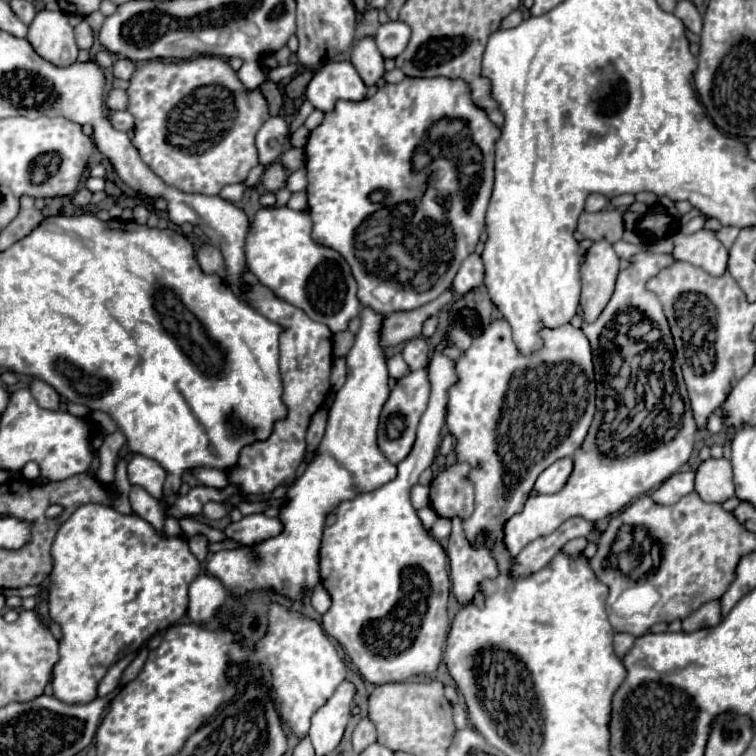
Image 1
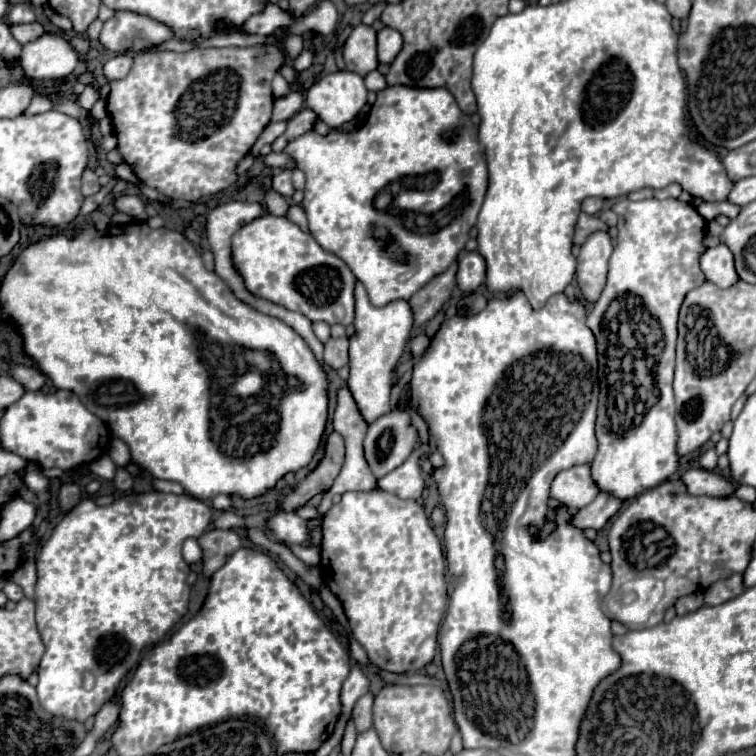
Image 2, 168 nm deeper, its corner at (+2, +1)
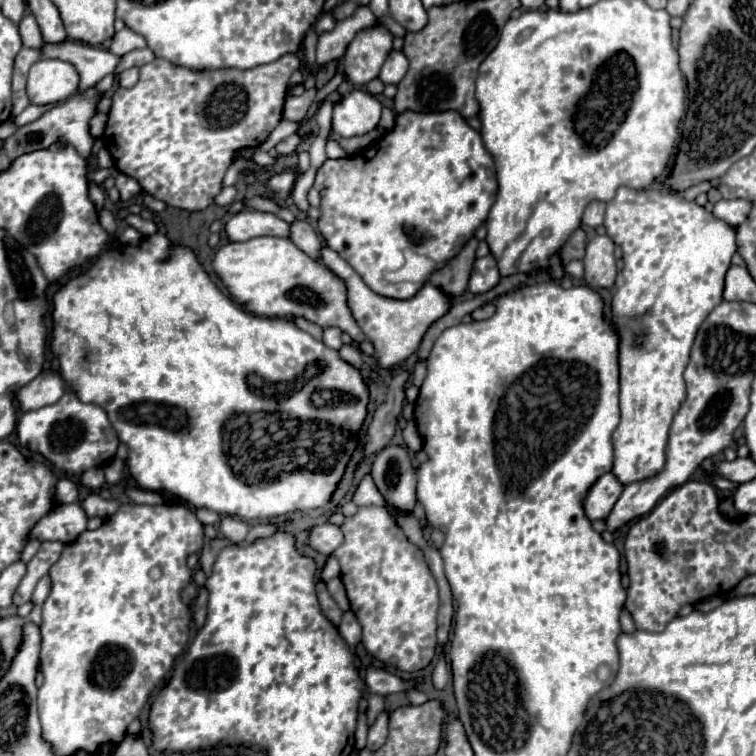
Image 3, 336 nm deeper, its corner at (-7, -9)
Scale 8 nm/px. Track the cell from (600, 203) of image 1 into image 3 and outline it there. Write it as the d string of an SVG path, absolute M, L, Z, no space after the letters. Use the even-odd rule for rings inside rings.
M590 202L584 210L584 216L582 216L582 224L586 226L600 226L604 222L604 210L606 210L606 204L604 202Z

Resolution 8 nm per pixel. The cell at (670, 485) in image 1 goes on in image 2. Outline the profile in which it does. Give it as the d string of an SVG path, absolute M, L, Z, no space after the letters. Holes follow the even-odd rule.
M689 468L681 474L681 482L689 494L709 494L709 496L733 496L735 486L727 482L721 474L703 470L703 468Z

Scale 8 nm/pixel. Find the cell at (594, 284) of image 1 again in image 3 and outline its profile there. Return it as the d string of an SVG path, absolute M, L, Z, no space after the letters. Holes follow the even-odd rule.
M594 236L586 244L584 280L592 288L612 288L616 280L614 242L608 236Z

